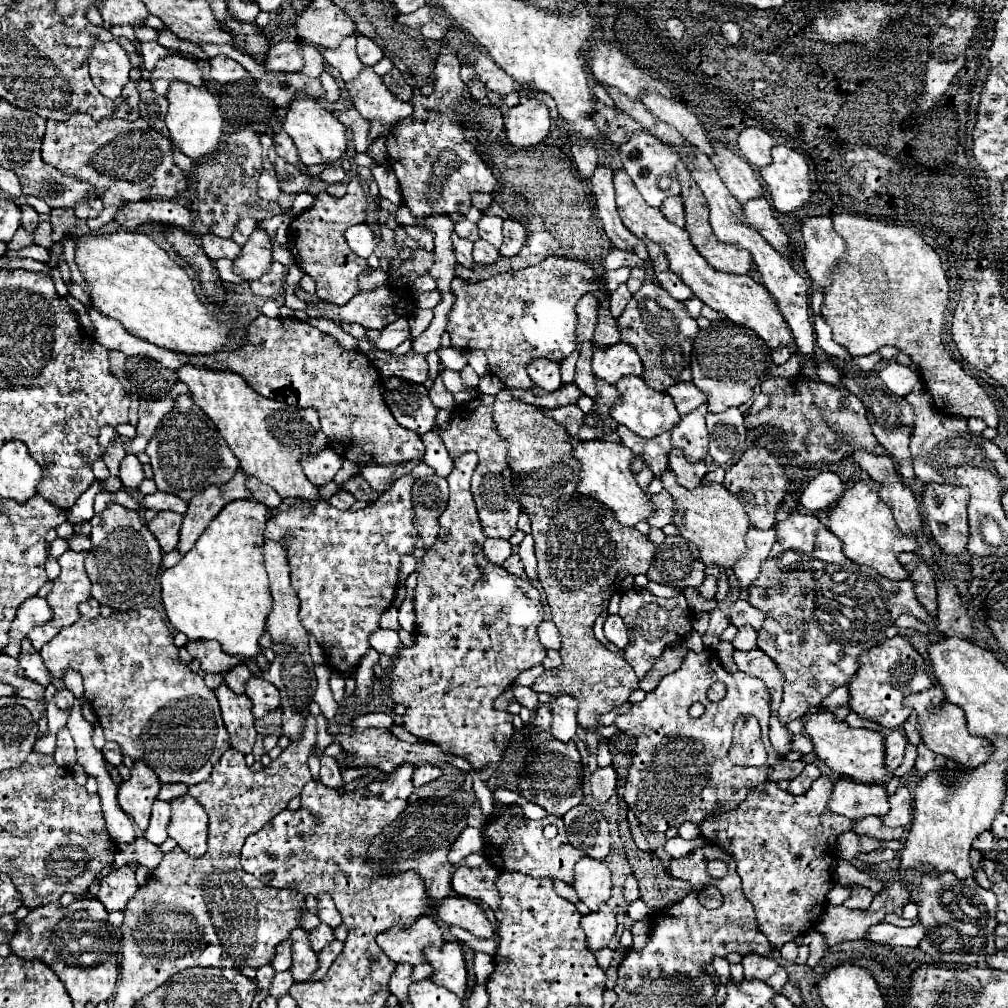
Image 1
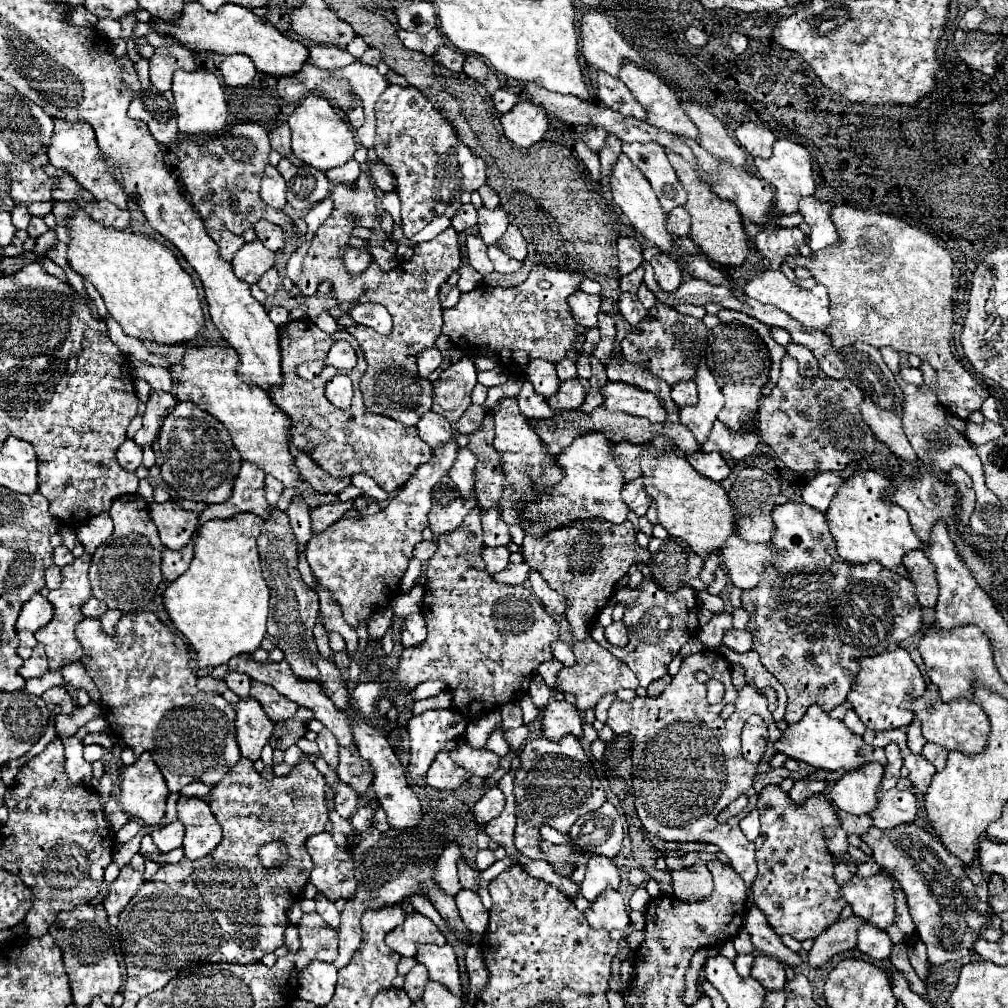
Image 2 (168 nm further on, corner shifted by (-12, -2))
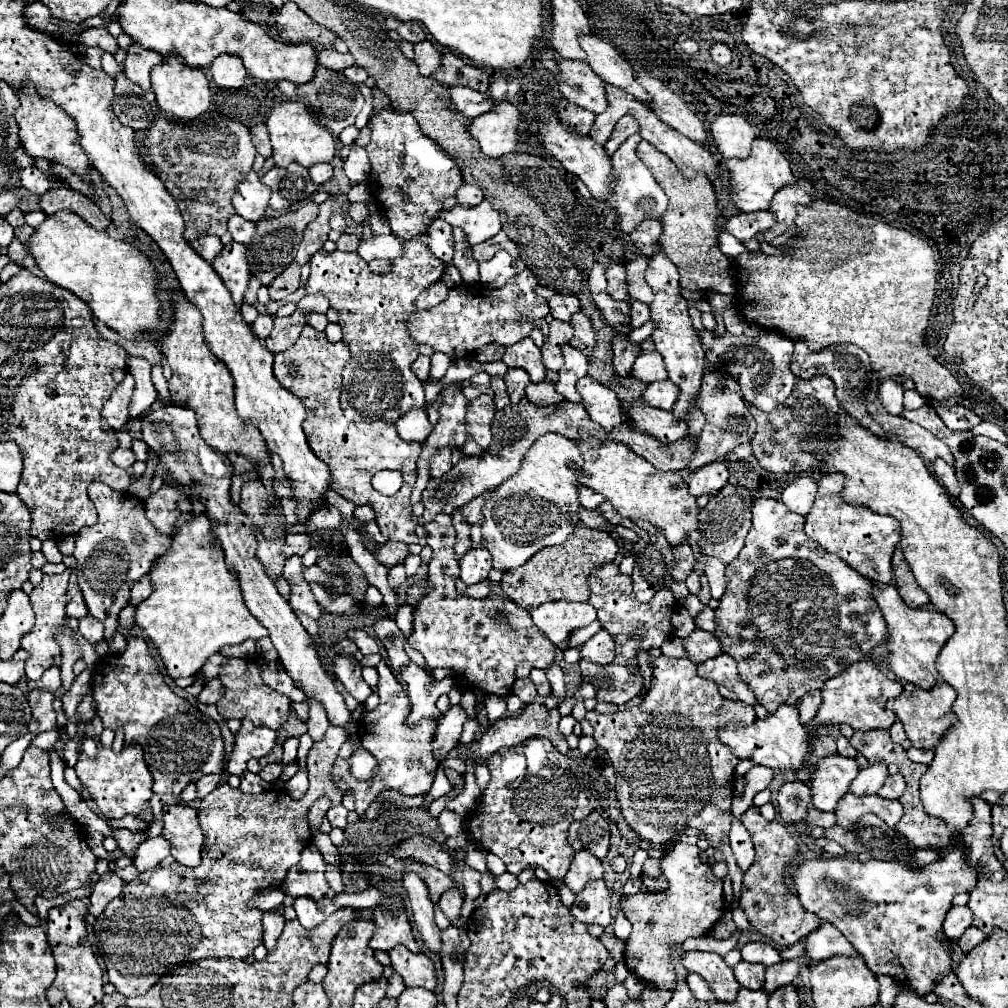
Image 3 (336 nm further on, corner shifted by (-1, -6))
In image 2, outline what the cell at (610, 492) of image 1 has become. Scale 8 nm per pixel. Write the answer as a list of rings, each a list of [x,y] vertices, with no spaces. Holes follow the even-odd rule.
[[[586,432],[578,436],[570,446],[566,446],[558,456],[556,464],[564,472],[564,478],[556,484],[546,488],[534,502],[528,498],[516,506],[518,512],[524,512],[528,516],[528,530],[526,534],[532,534],[534,538],[546,536],[546,532],[552,532],[554,528],[562,528],[574,520],[588,520],[588,518],[600,518],[610,524],[622,524],[628,518],[630,508],[624,504],[620,492],[624,488],[624,476],[614,464],[612,458],[612,442],[606,440],[600,432]]]

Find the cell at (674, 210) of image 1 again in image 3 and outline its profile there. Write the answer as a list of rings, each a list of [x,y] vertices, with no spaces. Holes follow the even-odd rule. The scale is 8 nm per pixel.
[[[647,220],[643,224],[639,224],[633,232],[631,232],[631,240],[635,242],[635,246],[645,254],[651,256],[655,254],[655,250],[659,248],[659,236],[663,234],[663,226],[661,220]]]

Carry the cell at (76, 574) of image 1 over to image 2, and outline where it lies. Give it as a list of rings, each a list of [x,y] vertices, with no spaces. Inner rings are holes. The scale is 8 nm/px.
[[[89,554],[82,555],[76,558],[74,564],[70,566],[64,566],[62,568],[62,584],[58,590],[50,590],[48,594],[48,602],[52,604],[54,608],[54,618],[42,626],[38,632],[36,632],[36,640],[40,644],[44,644],[46,648],[46,656],[48,656],[48,668],[50,670],[60,670],[62,666],[70,664],[70,662],[80,662],[84,652],[82,652],[82,646],[78,644],[76,640],[76,626],[78,622],[84,620],[82,612],[80,612],[80,604],[84,600],[88,600],[92,596],[92,588],[90,588],[90,580],[88,570],[92,561],[92,556]]]

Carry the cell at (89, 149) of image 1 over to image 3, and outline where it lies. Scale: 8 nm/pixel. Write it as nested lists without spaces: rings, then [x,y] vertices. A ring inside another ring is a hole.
[[[29,80],[23,84],[19,98],[21,98],[21,108],[19,108],[19,112],[15,112],[15,118],[19,118],[19,136],[23,140],[25,150],[33,158],[45,158],[45,160],[53,160],[57,164],[67,166],[71,172],[75,172],[87,184],[91,184],[91,178],[87,174],[89,172],[89,160],[87,160],[87,154],[83,152],[83,148],[79,144],[79,136],[77,134],[73,136],[71,116],[67,116],[67,112],[63,112],[55,104],[41,100],[39,94],[35,92],[35,88],[31,88]]]

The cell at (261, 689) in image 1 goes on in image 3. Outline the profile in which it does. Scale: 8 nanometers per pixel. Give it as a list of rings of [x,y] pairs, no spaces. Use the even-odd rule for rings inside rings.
[[[258,655],[247,657],[246,660],[242,658],[227,658],[219,672],[219,680],[225,686],[225,696],[223,700],[217,702],[217,710],[223,718],[249,718],[255,726],[267,726],[271,730],[277,730],[289,716],[289,706],[291,700],[279,692],[275,692],[273,688],[269,688],[261,676],[259,676],[260,662],[263,664],[265,660]],[[254,659],[254,660],[252,660]],[[243,666],[243,667],[238,667]]]

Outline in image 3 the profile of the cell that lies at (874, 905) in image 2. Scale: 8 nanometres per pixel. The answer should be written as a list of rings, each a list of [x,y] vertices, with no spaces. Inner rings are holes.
[[[953,850],[943,860],[915,870],[901,866],[899,862],[881,862],[873,858],[867,862],[851,858],[817,858],[801,862],[791,876],[797,884],[797,896],[801,904],[809,908],[809,912],[837,926],[863,956],[871,972],[895,976],[919,996],[923,996],[925,992],[931,992],[933,984],[951,968],[951,958],[939,944],[939,932],[945,914],[951,908],[953,896],[959,892],[971,892],[975,888],[977,874],[977,868],[969,864],[967,856],[959,850]]]

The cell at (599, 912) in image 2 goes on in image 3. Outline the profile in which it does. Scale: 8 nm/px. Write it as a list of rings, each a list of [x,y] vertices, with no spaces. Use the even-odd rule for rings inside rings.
[[[593,880],[575,898],[571,916],[583,924],[599,924],[607,928],[613,922],[611,916],[611,894],[603,880]]]

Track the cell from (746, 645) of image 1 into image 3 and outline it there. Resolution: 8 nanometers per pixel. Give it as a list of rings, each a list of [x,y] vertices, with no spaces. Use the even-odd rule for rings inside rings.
[[[695,628],[689,638],[685,638],[685,648],[689,652],[689,658],[697,664],[703,660],[709,660],[711,656],[723,654],[721,642],[713,632],[705,632],[701,628]]]

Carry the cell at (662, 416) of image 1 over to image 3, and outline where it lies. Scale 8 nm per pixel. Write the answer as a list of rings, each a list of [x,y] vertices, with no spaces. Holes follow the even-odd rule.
[[[585,376],[583,380],[579,380],[577,390],[583,398],[581,404],[589,412],[591,420],[601,424],[607,432],[625,420],[625,414],[621,412],[621,406],[619,406],[619,398],[607,386]]]

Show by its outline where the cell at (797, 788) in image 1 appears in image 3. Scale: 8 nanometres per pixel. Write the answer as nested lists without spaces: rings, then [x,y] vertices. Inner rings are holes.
[[[787,782],[779,788],[777,792],[777,806],[779,806],[779,816],[795,824],[807,816],[807,808],[811,806],[811,788],[803,782]]]

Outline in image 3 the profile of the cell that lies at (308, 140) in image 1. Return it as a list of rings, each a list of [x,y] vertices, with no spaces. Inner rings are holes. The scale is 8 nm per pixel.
[[[285,100],[279,106],[275,106],[267,118],[267,128],[271,134],[275,166],[287,168],[291,162],[297,162],[309,168],[313,164],[331,162],[335,158],[335,152],[337,152],[335,136],[327,128],[317,124],[315,118],[309,114],[309,108],[299,100]]]

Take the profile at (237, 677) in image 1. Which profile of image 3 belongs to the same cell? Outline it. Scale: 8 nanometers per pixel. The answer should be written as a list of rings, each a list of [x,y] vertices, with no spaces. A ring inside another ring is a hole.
[[[213,678],[213,680],[209,680],[209,682],[205,684],[205,688],[203,688],[203,692],[197,696],[197,700],[207,702],[207,704],[215,704],[215,702],[221,700],[223,694],[225,694],[225,686],[223,686],[217,678]]]

